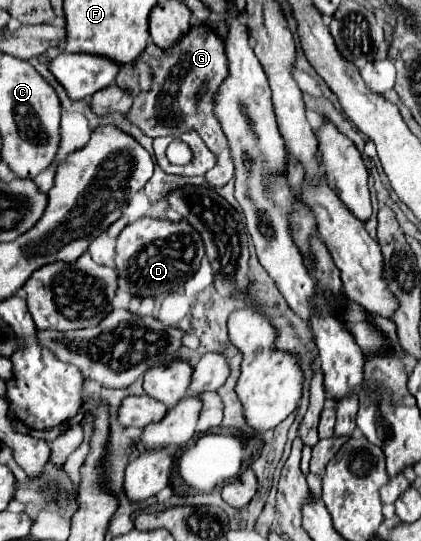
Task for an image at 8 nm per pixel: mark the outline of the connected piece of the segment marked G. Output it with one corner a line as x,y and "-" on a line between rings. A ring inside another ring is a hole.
201,24
189,30
189,34
175,46
161,50
153,42
143,50
139,60
123,64
117,74
117,86
131,90
133,106
127,112
129,120
135,122
147,136
181,136
187,130
197,130
207,148
215,154
217,166
211,168
205,178
211,186
225,186
233,178
233,160
227,148
227,138
221,130
219,120
213,116
213,94
227,76
227,58
221,38
209,26
-
207,82
207,94
197,102
195,94
199,86
-
141,88
161,88
167,94
141,96

